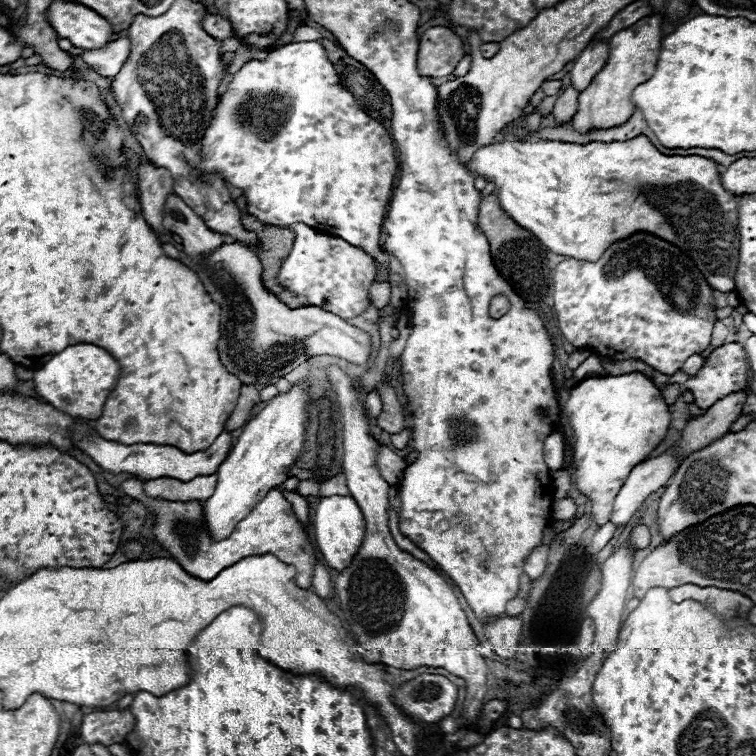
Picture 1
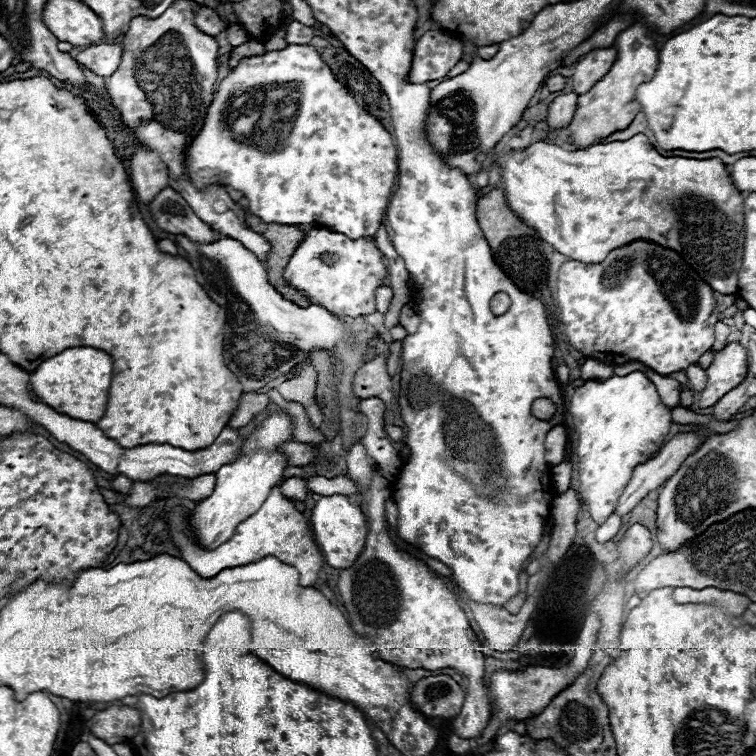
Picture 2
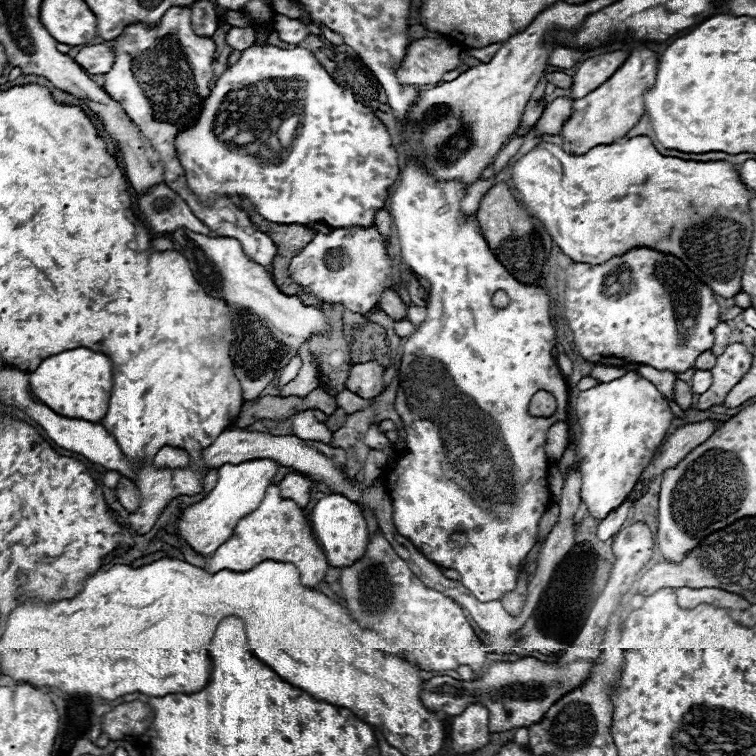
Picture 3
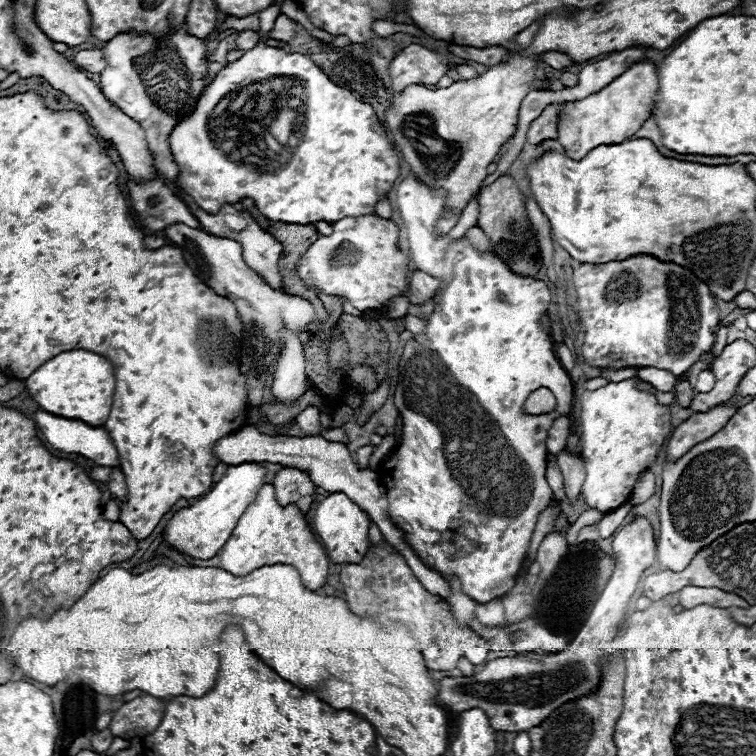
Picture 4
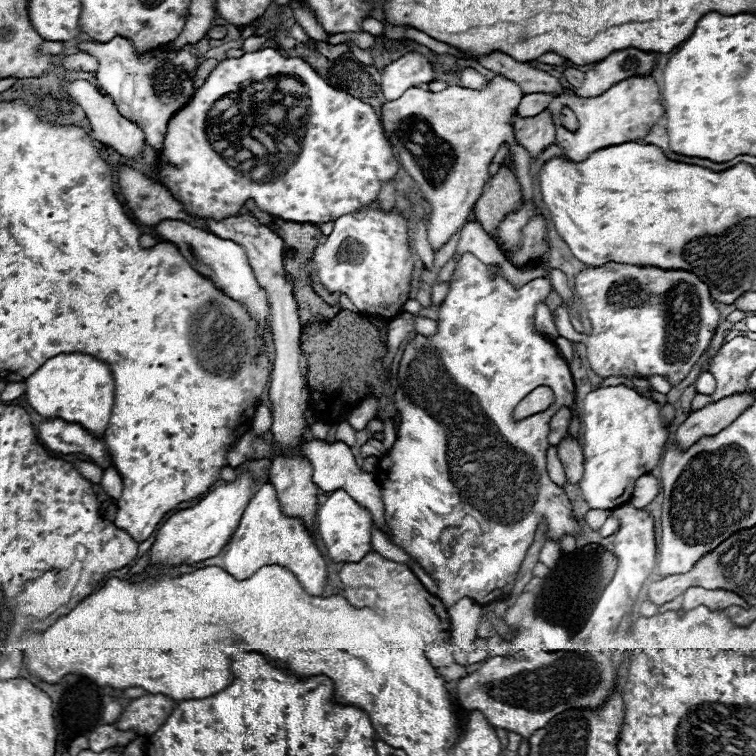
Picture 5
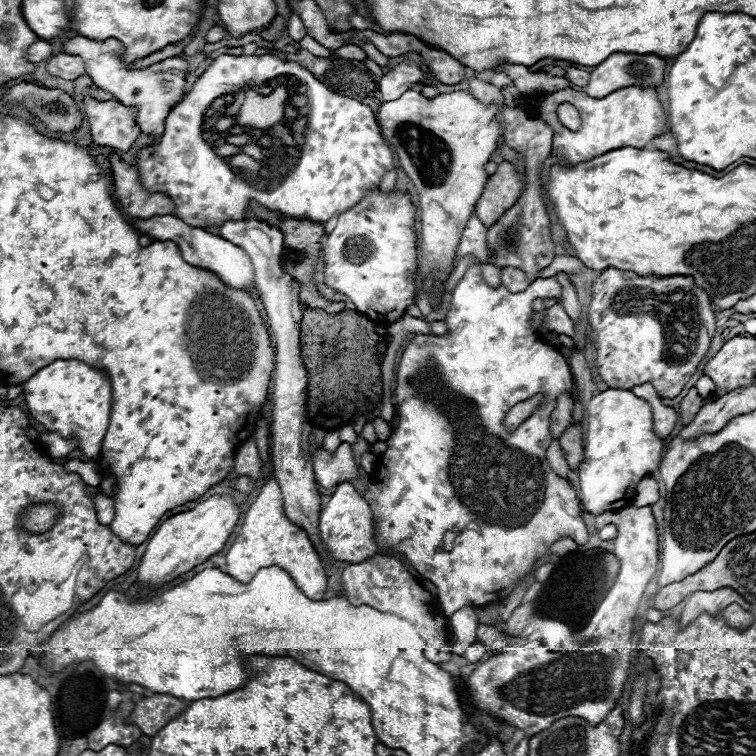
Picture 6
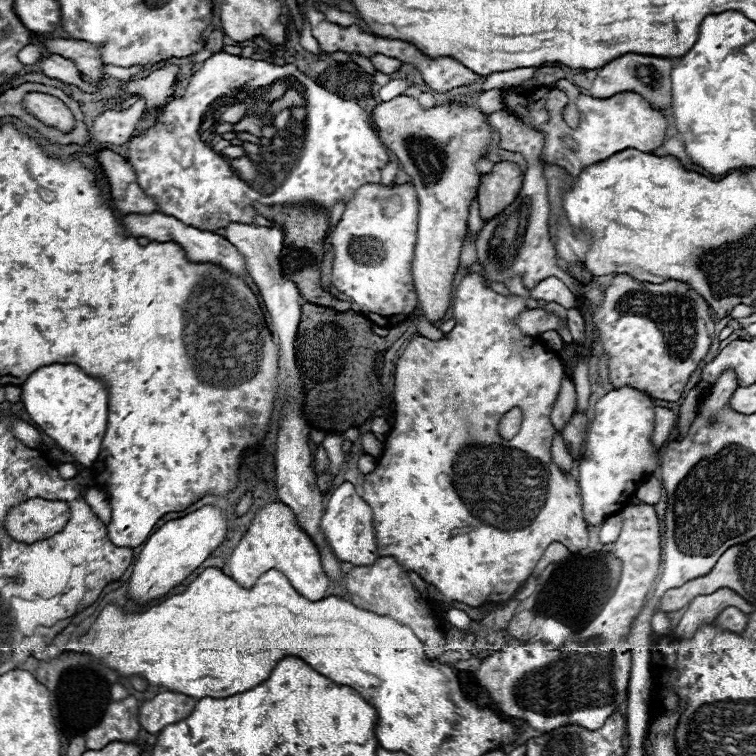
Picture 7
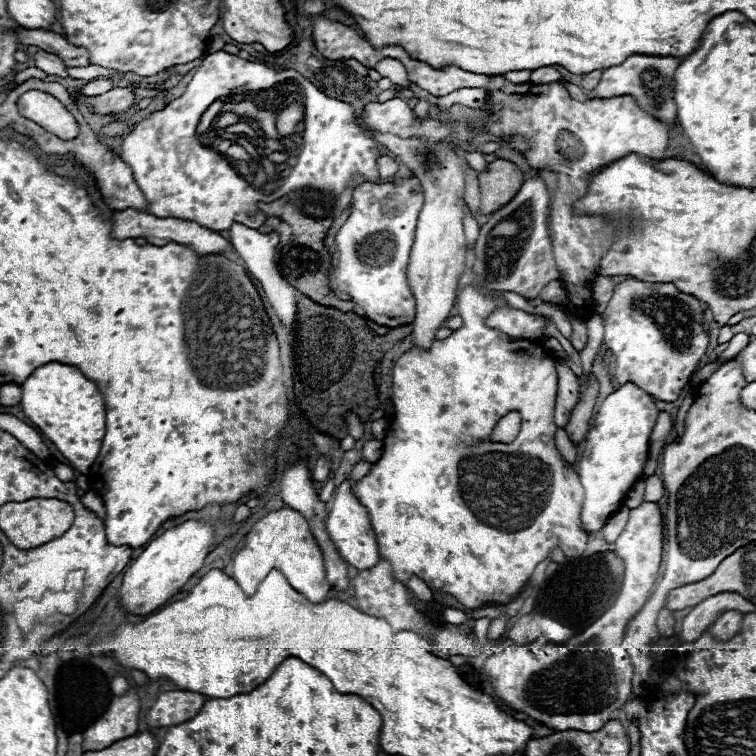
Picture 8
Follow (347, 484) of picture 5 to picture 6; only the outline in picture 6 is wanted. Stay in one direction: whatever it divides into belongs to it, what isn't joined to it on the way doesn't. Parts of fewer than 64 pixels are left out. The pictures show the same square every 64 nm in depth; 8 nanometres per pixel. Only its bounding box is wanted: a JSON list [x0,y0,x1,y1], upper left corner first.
[312,442,360,488]

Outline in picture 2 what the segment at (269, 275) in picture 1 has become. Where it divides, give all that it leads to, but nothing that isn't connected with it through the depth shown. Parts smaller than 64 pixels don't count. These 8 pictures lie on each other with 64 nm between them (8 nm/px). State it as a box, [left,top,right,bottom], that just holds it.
[238,198,310,306]

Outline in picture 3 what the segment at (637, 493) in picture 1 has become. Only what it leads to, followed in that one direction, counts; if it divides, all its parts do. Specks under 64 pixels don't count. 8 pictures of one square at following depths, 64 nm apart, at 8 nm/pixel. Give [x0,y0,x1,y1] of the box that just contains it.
[626,420,716,504]

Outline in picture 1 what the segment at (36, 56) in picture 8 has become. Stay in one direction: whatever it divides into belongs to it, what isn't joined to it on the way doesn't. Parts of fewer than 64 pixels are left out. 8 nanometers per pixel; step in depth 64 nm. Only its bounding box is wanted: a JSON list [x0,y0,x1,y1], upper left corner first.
[82,36,132,76]

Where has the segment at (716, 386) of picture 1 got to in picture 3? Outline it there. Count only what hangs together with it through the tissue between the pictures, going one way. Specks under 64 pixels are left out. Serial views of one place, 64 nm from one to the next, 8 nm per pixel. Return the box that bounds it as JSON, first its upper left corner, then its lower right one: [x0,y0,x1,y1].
[696,342,752,410]

